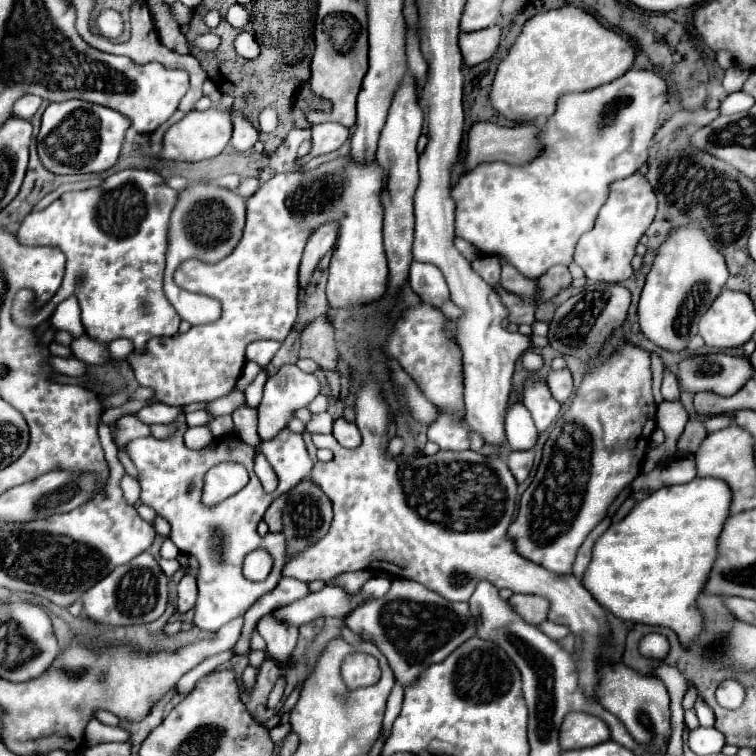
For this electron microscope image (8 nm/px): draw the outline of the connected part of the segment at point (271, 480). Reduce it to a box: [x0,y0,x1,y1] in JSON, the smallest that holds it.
[254,452,278,493]

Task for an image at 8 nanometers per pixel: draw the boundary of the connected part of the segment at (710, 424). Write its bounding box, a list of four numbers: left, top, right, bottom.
[704,414,733,434]

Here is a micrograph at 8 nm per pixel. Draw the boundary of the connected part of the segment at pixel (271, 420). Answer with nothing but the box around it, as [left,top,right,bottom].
[258,365,320,441]

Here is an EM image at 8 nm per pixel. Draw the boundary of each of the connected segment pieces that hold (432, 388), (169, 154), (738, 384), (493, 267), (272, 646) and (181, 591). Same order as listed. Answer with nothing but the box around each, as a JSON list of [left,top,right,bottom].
[[386,303,464,413],[160,109,232,163],[678,353,754,395],[472,255,500,287],[258,619,298,667],[178,575,198,613]]

